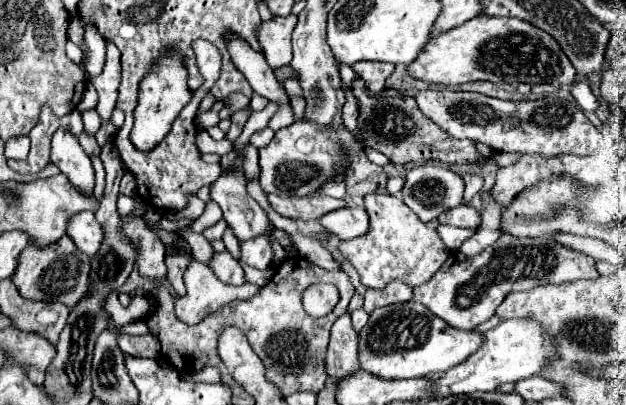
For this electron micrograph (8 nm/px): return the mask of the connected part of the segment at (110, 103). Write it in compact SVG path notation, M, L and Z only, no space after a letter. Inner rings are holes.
M106 40L106 64L100 76L90 78L90 82L94 84L100 102L98 102L98 114L102 120L108 120L114 106L116 106L116 98L118 98L118 86L120 86L120 50L116 50L116 46Z

